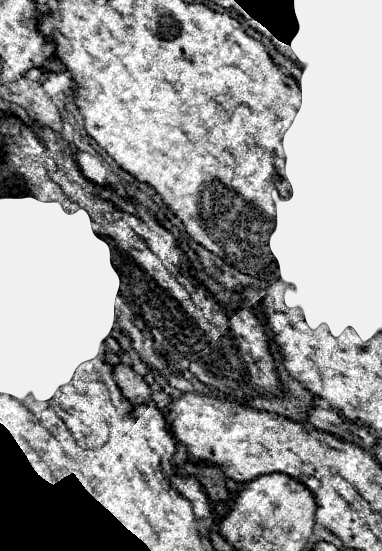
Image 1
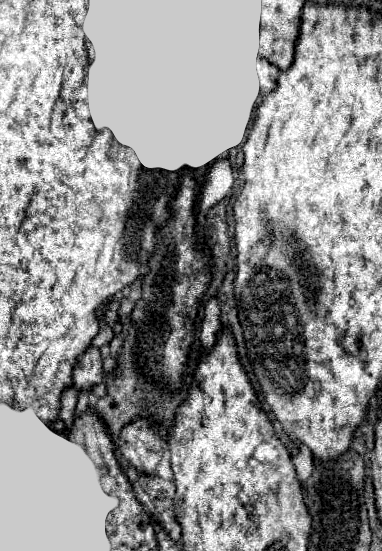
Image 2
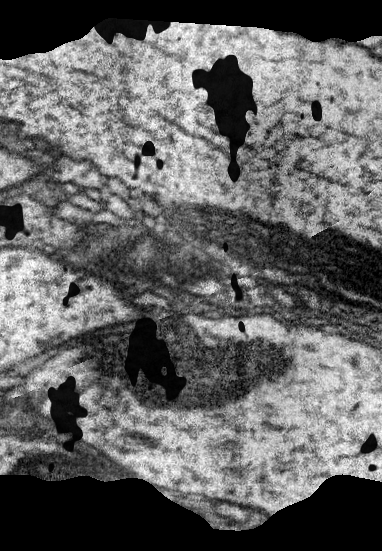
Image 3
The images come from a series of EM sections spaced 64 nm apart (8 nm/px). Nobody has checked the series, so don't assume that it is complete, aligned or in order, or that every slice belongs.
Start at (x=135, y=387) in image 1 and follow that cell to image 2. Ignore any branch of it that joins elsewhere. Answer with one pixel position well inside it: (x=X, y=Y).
(x=88, y=370)

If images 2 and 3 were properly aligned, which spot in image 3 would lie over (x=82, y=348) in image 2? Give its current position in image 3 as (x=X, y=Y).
(x=115, y=168)

